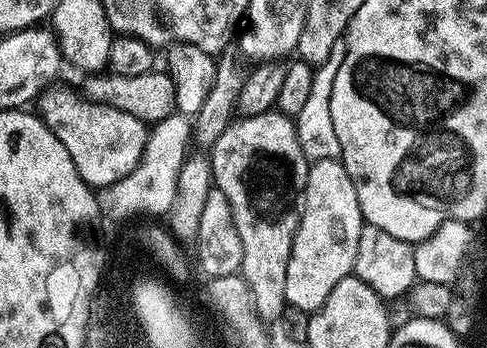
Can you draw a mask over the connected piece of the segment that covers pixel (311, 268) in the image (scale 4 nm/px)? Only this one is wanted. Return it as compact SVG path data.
M340 159L312 161L307 173L305 194L299 200L301 220L293 242L293 256L287 261L285 302L304 313L317 311L327 293L349 275L354 274L363 220L355 185Z

